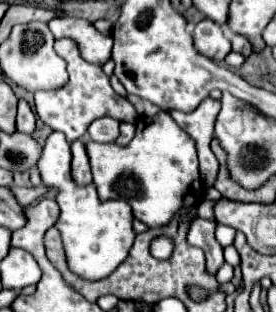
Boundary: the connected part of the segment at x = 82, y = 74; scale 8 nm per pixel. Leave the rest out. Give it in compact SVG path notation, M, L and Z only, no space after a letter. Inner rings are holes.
M55 40L55 52L67 62L69 82L59 90L47 90L47 92L35 92L35 112L37 116L51 126L57 132L63 132L69 142L87 136L87 128L93 120L101 116L111 116L121 122L135 122L139 118L137 110L109 84L109 76L103 74L101 66L89 64L79 56L79 50L75 48L73 40Z

